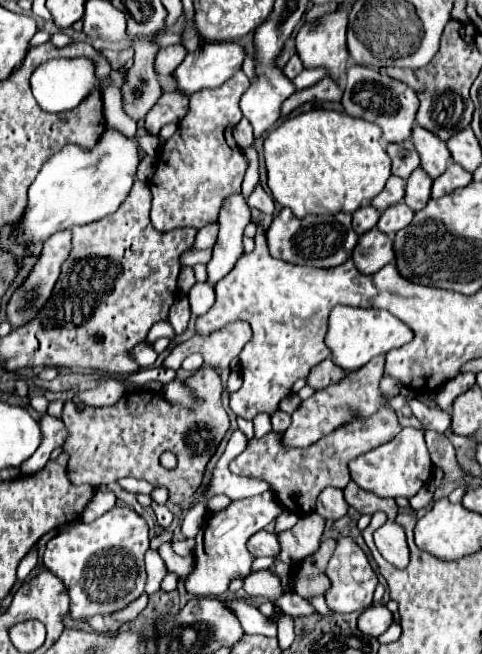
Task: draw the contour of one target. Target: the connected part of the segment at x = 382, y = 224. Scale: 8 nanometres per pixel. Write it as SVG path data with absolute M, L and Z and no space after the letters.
M398 203L394 207L388 207L382 213L382 217L380 217L380 221L378 221L376 227L382 233L386 233L386 235L394 235L396 231L408 227L410 221L412 221L412 217L414 217L414 211L410 207L406 207L406 203Z

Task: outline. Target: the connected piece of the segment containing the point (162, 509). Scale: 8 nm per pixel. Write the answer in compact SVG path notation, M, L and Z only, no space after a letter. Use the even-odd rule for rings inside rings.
M152 501L152 509L154 509L154 513L156 513L158 521L162 521L160 525L162 525L162 527L168 527L168 523L172 521L172 513L168 511L168 507L166 507L166 505L160 505L160 503L154 503L154 501Z

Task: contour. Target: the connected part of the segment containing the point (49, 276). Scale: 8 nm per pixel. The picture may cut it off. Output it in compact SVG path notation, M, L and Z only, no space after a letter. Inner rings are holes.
M60 231L58 235L50 237L50 239L44 243L42 255L40 255L40 259L36 261L32 273L28 275L28 279L24 281L24 285L14 291L14 295L12 295L12 299L10 299L8 307L6 307L6 317L8 317L8 321L10 321L14 327L20 327L20 325L28 323L28 321L34 319L34 317L38 315L38 311L44 307L44 303L48 301L48 297L50 297L52 289L54 289L54 283L56 283L58 277L60 277L60 267L62 267L62 263L64 263L66 257L70 255L70 249L72 249L72 245L70 245L70 231Z

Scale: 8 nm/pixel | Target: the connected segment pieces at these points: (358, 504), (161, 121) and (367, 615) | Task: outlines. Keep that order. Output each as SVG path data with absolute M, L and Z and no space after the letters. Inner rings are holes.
M352 481L344 487L344 497L346 497L346 501L350 503L350 507L358 509L360 513L372 515L372 513L376 513L376 511L384 511L384 513L388 513L390 519L394 519L394 517L398 515L398 507L396 507L396 501L394 501L394 499L378 497L378 495L374 495L374 493L370 493L370 491L360 489L360 487L358 487L356 483L352 483Z
M170 91L170 93L162 93L162 97L158 99L158 103L150 109L150 113L146 115L146 131L150 133L150 135L158 135L158 131L166 125L166 123L178 123L183 117L176 116L176 109L183 109L183 108L176 108L176 101L182 101L185 103L185 114L188 111L188 97L177 91Z
M372 605L368 609L364 609L358 617L358 629L364 635L372 635L378 637L382 635L392 623L392 613L388 611L386 605Z

